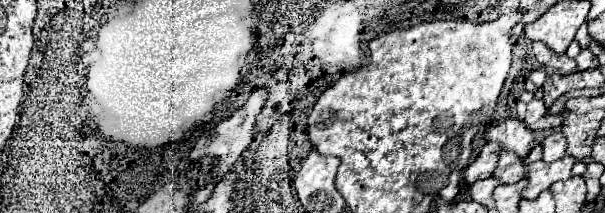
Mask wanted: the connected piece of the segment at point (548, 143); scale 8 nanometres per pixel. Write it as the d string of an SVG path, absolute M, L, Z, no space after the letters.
M555 132L551 136L547 136L543 140L543 160L545 162L555 162L559 158L565 156L565 148L567 148L567 140L561 132Z

